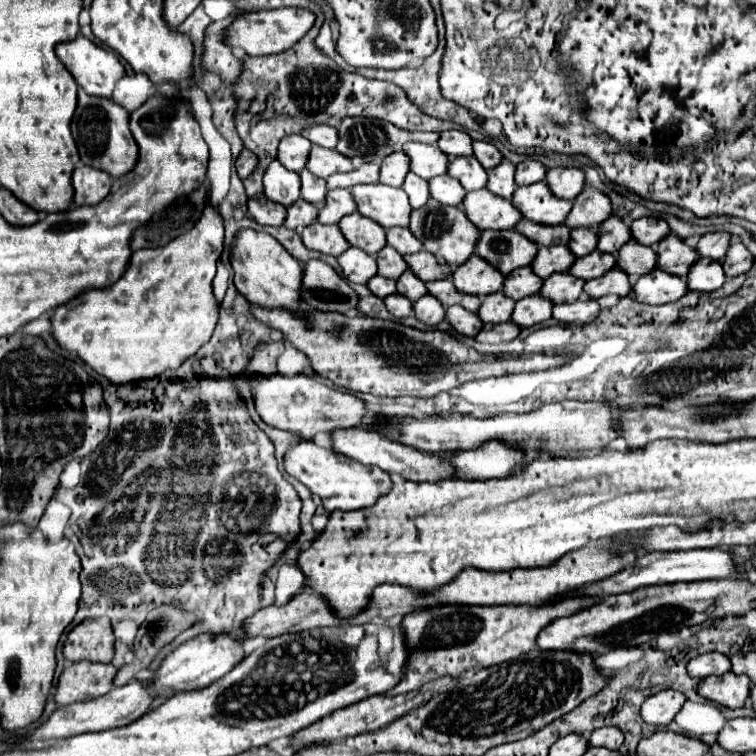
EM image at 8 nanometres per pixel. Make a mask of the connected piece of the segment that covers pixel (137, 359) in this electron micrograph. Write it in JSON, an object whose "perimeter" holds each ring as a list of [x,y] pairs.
{"perimeter":[[[206,202],[204,210],[202,210],[202,216],[194,222],[192,230],[184,232],[182,236],[170,240],[166,246],[158,246],[158,248],[142,248],[142,250],[136,250],[130,258],[130,266],[128,266],[128,272],[124,272],[124,276],[112,284],[110,288],[102,288],[102,290],[88,290],[84,292],[82,296],[62,304],[56,308],[56,314],[52,318],[52,332],[54,332],[54,338],[58,340],[58,344],[64,348],[64,350],[70,350],[70,352],[76,352],[92,370],[96,370],[100,376],[106,376],[110,378],[114,384],[122,384],[122,382],[130,382],[130,380],[142,380],[142,378],[154,378],[158,374],[162,374],[164,370],[168,368],[178,368],[186,358],[194,356],[198,352],[200,346],[204,346],[216,324],[218,324],[218,314],[220,314],[220,302],[216,300],[214,292],[212,292],[212,280],[216,276],[216,264],[220,260],[220,254],[224,250],[224,222],[222,222],[222,216],[218,212],[216,206],[212,206],[210,202]]]}

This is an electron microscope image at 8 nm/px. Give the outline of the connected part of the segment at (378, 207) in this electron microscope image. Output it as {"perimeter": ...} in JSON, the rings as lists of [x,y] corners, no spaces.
{"perimeter":[[[360,184],[352,188],[352,196],[356,200],[358,212],[372,218],[386,230],[392,226],[408,226],[410,224],[410,202],[402,188],[390,188],[384,184]]]}

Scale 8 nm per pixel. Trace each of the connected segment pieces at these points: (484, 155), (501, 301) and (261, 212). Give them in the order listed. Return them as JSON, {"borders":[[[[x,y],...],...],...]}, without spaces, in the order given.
{"borders":[[[[474,142],[474,156],[486,170],[490,170],[502,162],[502,152],[490,142]]],[[[494,292],[494,296],[484,296],[482,306],[478,310],[478,316],[482,322],[508,322],[510,312],[514,312],[514,300],[508,296],[502,296],[502,292]]],[[[264,194],[248,200],[248,212],[262,226],[282,226],[286,220],[286,208],[282,204],[274,204]]]]}

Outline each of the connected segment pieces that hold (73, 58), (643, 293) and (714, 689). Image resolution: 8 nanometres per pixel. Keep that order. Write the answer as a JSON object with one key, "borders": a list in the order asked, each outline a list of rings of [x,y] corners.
{"borders":[[[[76,36],[70,42],[60,42],[56,46],[56,56],[60,58],[60,62],[68,68],[68,72],[74,76],[76,84],[92,94],[92,96],[112,96],[112,90],[116,86],[116,82],[126,74],[124,66],[120,64],[118,56],[112,50],[104,50],[100,46],[96,46],[92,40],[88,40],[86,36]]],[[[656,268],[654,272],[642,276],[636,284],[634,284],[634,292],[636,292],[636,300],[644,302],[644,304],[668,304],[668,302],[676,302],[682,296],[688,294],[688,284],[686,280],[662,272],[660,268]]],[[[726,672],[722,676],[708,676],[700,680],[698,688],[700,696],[728,706],[728,708],[742,708],[750,696],[750,678],[738,676],[734,672]]]]}

